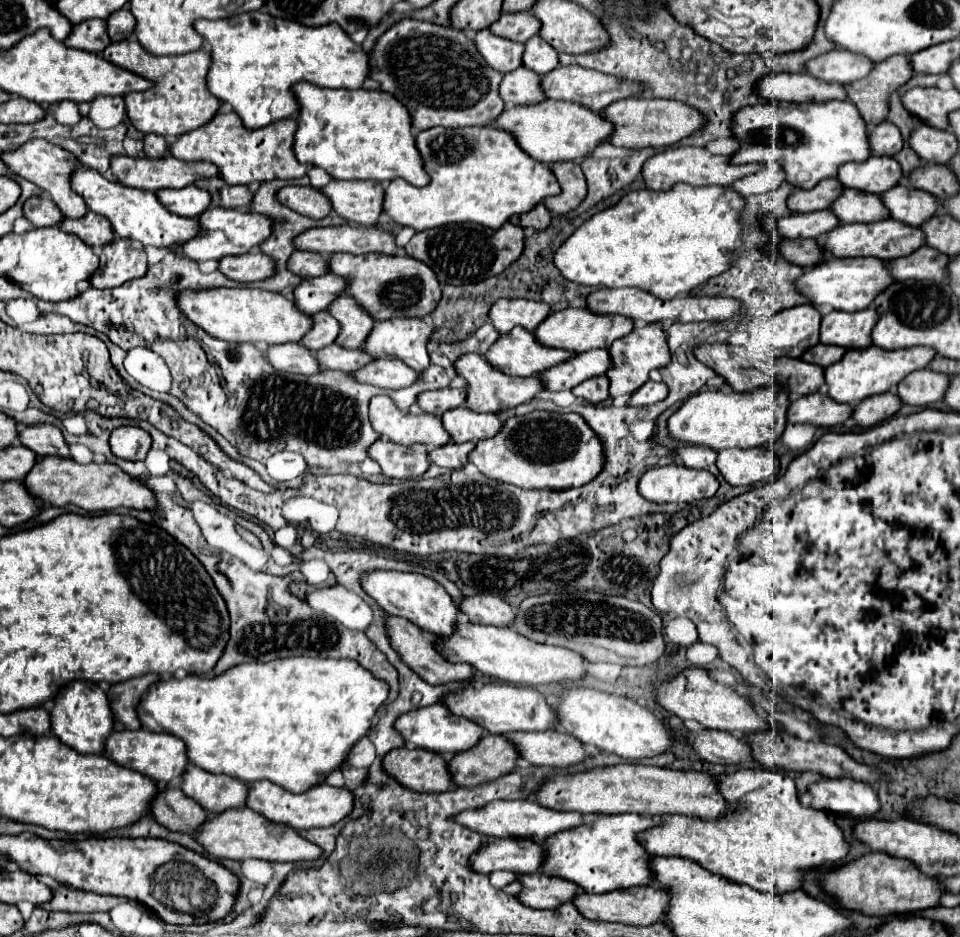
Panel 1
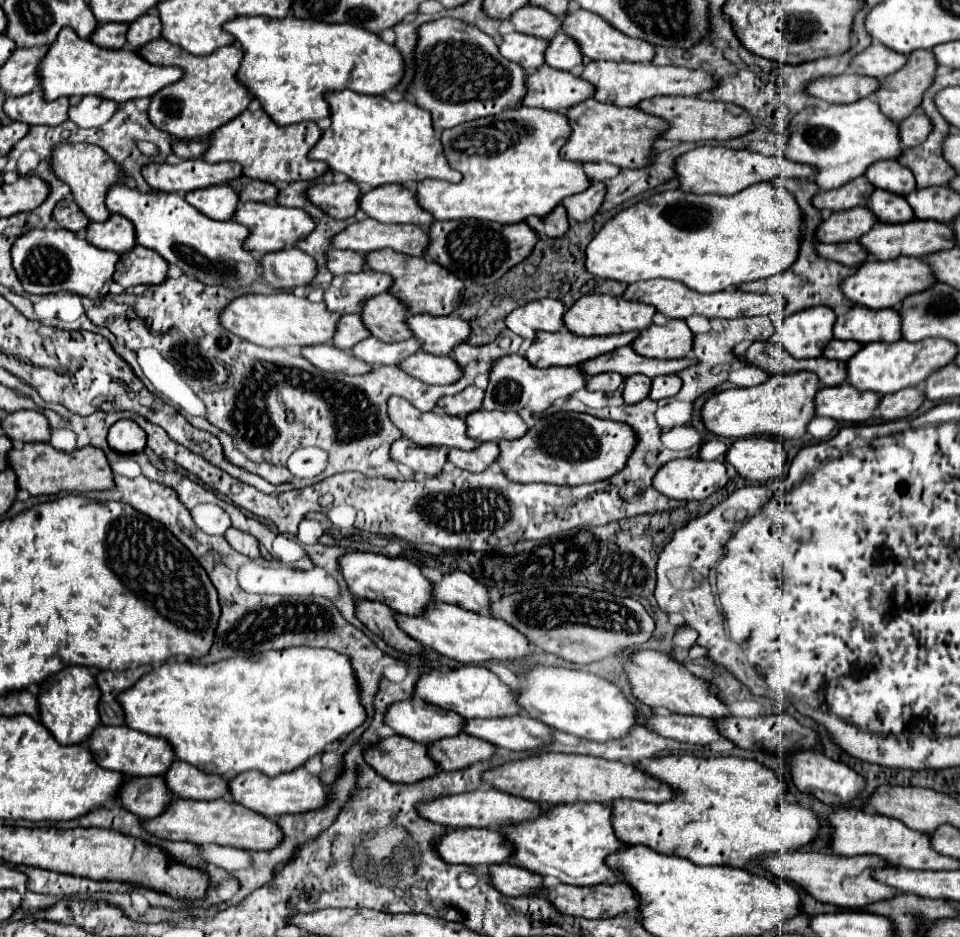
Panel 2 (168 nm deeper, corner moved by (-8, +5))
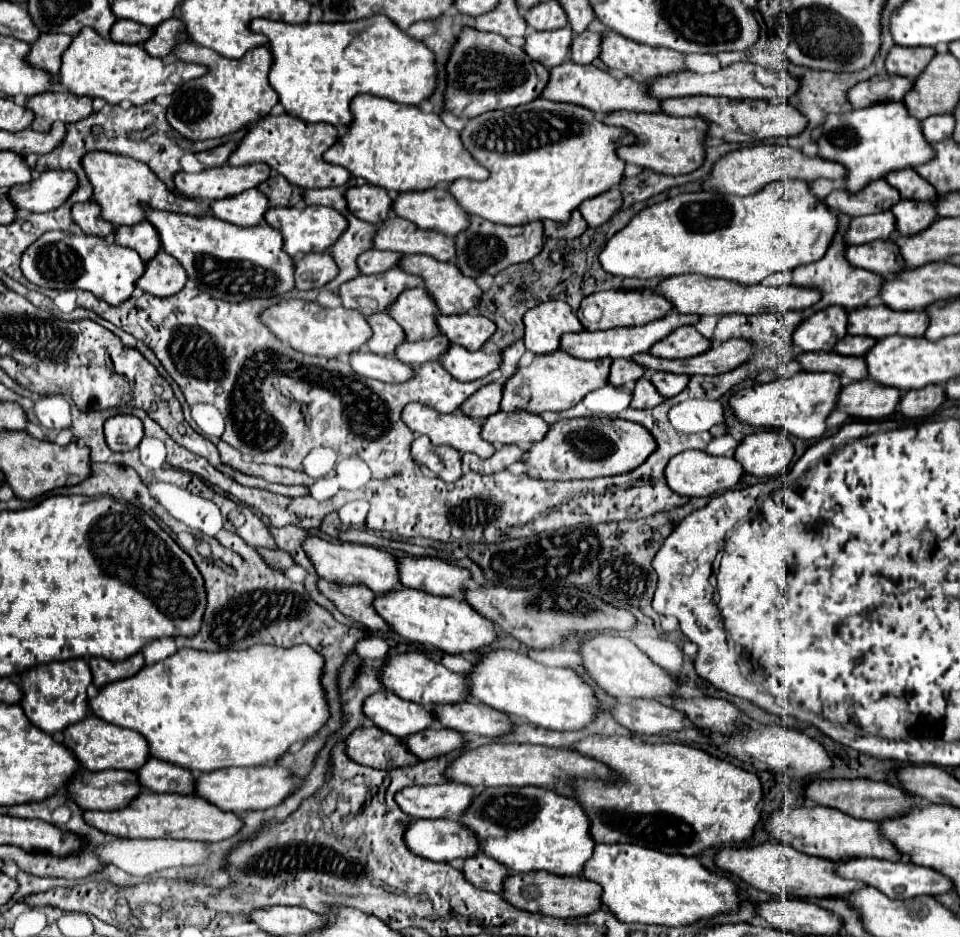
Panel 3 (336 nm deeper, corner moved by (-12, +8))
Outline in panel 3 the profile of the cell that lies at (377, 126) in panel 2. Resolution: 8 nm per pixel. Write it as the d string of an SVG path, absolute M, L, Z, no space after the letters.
M372 94L354 96L350 102L352 122L348 132L324 152L324 160L350 170L374 186L386 190L426 190L458 178L486 180L488 170L480 166L462 146L460 134L450 130L438 114L424 114L418 106L396 104Z

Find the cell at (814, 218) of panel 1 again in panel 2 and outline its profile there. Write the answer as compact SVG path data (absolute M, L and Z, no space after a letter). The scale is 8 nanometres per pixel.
M854 207L848 211L832 213L818 227L818 239L822 243L848 243L866 235L878 223L876 215L866 207Z

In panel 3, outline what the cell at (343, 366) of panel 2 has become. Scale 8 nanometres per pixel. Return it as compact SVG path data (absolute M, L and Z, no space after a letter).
M368 350L352 352L348 354L348 364L354 368L354 372L360 372L360 376L376 378L382 382L406 382L412 378L412 366L402 364L396 358L388 356L376 356Z

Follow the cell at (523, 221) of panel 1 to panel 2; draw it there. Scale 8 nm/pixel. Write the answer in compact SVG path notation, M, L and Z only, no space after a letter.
M560 205L556 207L556 211L552 215L546 215L546 217L532 217L532 219L526 219L526 223L536 231L536 233L544 233L552 239L556 237L562 237L568 233L568 215L566 215L566 209Z

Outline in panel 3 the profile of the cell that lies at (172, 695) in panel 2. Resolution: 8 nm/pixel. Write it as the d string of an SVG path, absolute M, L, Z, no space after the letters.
M306 644L292 648L252 646L238 652L198 652L184 648L162 662L144 666L132 678L104 686L90 700L90 708L106 722L138 730L148 740L152 756L198 774L230 766L276 764L294 742L310 740L330 718L330 706L322 686L324 662L324 656Z

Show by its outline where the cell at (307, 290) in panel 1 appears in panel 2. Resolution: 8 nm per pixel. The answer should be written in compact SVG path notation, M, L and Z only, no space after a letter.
M364 269L360 273L348 273L334 277L324 293L324 303L330 311L360 313L362 303L372 295L380 295L392 287L392 279L386 273Z

